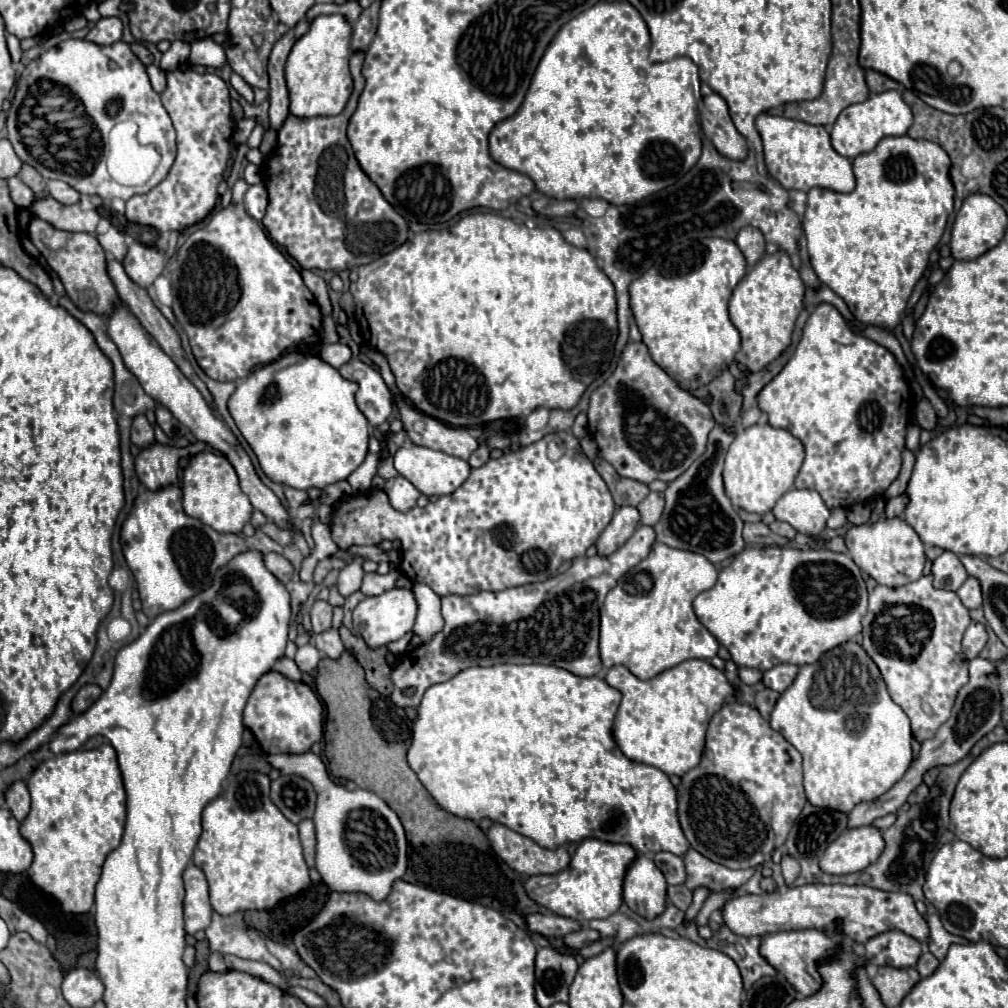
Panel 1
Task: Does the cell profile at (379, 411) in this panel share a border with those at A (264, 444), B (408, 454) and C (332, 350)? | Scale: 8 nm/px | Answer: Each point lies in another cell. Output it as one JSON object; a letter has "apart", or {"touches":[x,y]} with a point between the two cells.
{"A":{"touches":[354,397]},"B":"apart","C":{"touches":[345,361]}}

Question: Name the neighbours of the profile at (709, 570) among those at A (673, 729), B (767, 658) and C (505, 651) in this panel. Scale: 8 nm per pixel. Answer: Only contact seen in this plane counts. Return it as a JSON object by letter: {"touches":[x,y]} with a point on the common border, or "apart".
{"A":{"touches":[657,673]},"B":{"touches":[696,614]},"C":{"touches":[599,634]}}

